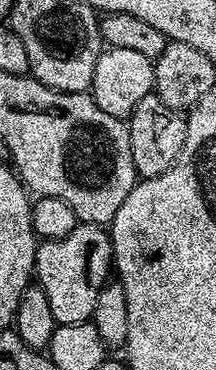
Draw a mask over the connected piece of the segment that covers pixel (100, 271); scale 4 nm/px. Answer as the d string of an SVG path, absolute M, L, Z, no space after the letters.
M76 223L68 236L60 240L44 240L35 250L34 279L39 287L45 290L45 298L49 298L49 307L53 310L56 325L85 324L95 315L97 298L104 284L108 283L113 272L113 257L111 255L110 235L100 225Z

